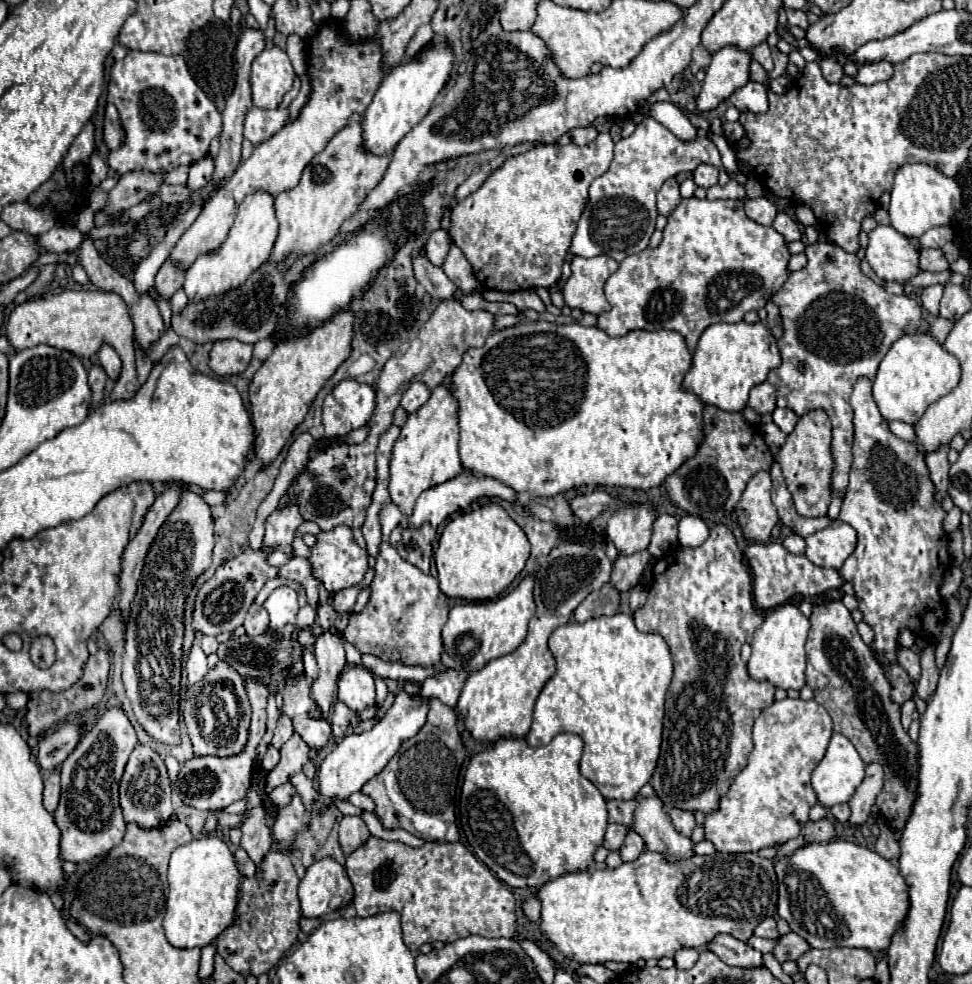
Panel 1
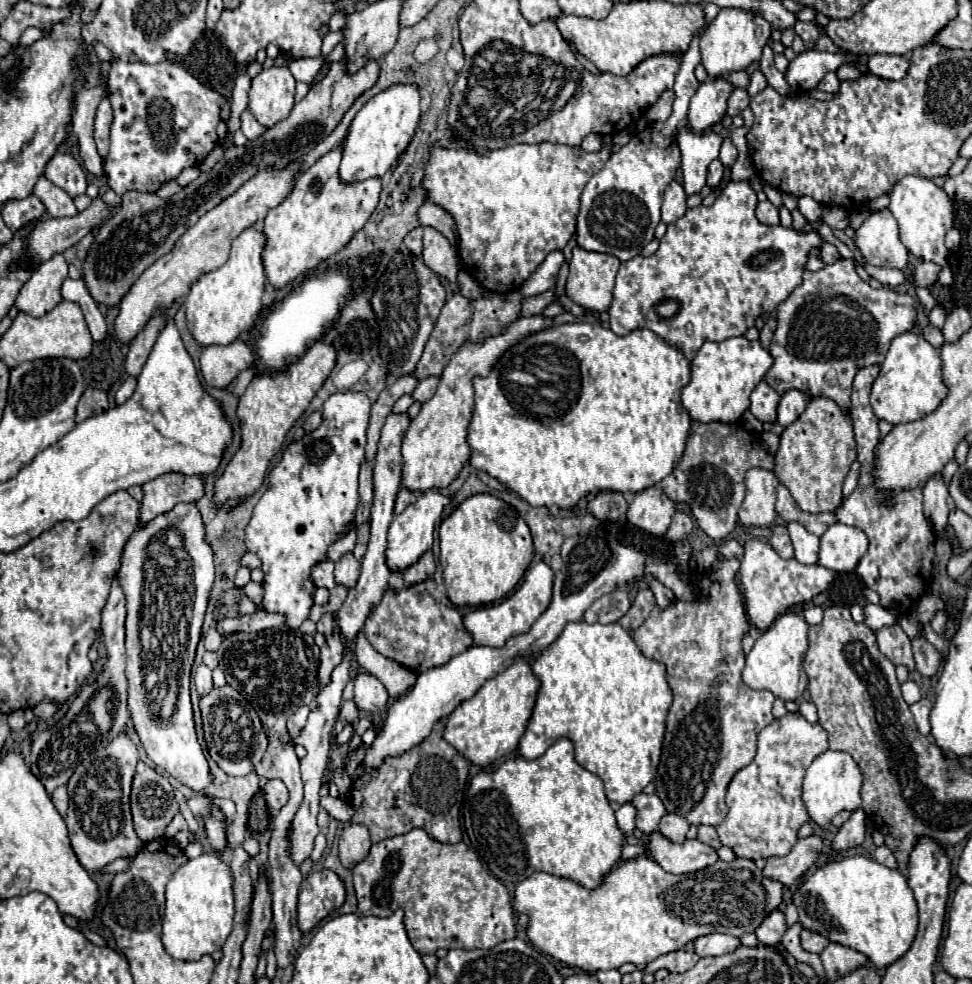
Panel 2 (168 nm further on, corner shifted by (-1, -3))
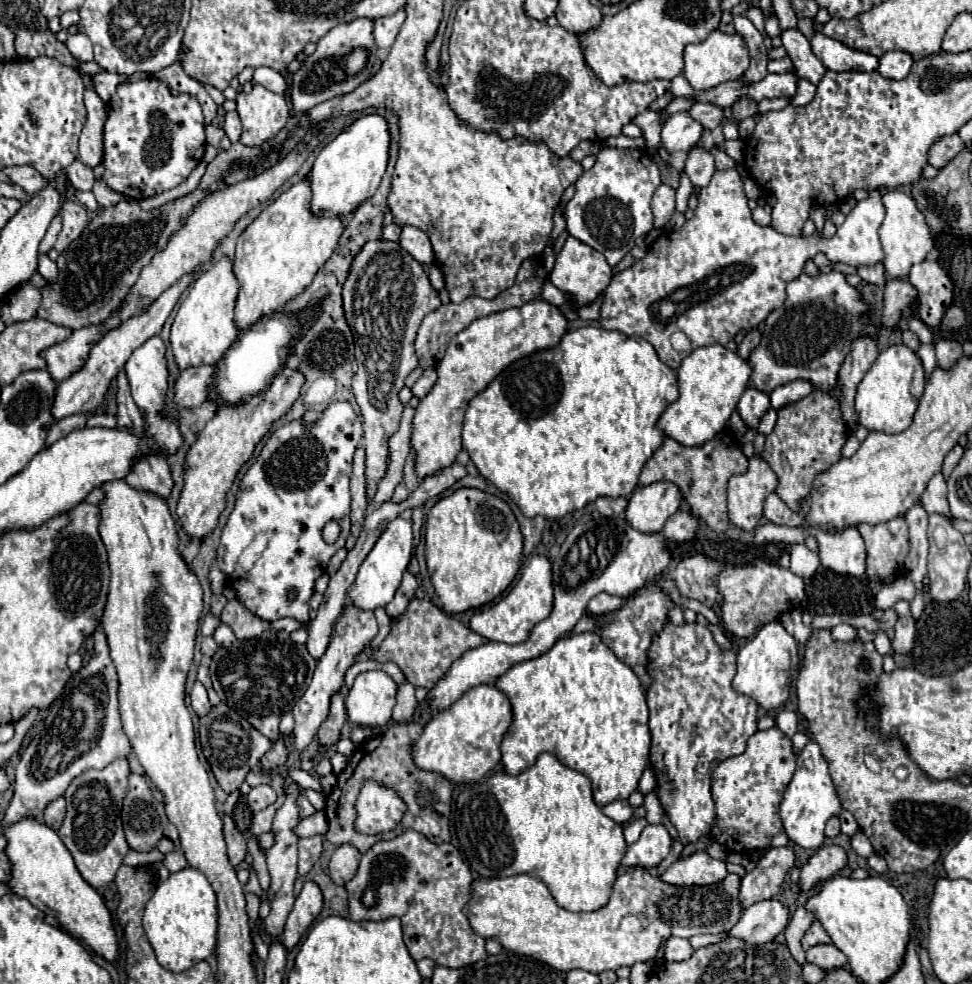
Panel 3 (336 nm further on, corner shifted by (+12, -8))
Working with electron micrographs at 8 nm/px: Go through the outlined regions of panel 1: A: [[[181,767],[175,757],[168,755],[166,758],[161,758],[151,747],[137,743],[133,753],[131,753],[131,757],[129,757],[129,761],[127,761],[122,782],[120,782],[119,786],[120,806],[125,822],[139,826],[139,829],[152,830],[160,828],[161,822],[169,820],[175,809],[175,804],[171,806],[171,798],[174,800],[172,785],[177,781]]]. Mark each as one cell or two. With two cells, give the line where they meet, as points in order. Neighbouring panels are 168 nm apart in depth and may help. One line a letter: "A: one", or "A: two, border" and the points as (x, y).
A: two, border (164, 758), (164, 767), (172, 784)

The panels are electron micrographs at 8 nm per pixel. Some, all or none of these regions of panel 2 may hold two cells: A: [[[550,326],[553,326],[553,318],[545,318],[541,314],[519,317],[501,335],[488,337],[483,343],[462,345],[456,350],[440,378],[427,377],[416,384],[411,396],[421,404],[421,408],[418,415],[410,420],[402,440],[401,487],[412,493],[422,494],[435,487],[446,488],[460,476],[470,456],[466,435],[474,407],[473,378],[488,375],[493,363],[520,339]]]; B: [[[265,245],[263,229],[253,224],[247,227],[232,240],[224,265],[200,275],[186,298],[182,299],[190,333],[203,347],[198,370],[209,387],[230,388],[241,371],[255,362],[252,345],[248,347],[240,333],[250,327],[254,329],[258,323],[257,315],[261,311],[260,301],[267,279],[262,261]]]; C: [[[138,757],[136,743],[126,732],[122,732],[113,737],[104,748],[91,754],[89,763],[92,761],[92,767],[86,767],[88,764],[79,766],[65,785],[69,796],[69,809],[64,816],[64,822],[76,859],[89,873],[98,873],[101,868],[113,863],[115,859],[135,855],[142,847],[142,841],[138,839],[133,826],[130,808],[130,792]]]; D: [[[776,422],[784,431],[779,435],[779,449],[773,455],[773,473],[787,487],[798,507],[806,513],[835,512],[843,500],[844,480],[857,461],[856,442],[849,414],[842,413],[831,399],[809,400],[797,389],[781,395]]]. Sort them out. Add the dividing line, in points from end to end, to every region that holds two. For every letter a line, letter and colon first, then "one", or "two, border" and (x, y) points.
A: two, border (439, 378), (433, 394), (421, 404)
B: two, border (241, 338), (233, 340), (228, 344), (210, 344), (203, 348)
C: one
D: two, border (809, 400), (803, 411), (785, 427)

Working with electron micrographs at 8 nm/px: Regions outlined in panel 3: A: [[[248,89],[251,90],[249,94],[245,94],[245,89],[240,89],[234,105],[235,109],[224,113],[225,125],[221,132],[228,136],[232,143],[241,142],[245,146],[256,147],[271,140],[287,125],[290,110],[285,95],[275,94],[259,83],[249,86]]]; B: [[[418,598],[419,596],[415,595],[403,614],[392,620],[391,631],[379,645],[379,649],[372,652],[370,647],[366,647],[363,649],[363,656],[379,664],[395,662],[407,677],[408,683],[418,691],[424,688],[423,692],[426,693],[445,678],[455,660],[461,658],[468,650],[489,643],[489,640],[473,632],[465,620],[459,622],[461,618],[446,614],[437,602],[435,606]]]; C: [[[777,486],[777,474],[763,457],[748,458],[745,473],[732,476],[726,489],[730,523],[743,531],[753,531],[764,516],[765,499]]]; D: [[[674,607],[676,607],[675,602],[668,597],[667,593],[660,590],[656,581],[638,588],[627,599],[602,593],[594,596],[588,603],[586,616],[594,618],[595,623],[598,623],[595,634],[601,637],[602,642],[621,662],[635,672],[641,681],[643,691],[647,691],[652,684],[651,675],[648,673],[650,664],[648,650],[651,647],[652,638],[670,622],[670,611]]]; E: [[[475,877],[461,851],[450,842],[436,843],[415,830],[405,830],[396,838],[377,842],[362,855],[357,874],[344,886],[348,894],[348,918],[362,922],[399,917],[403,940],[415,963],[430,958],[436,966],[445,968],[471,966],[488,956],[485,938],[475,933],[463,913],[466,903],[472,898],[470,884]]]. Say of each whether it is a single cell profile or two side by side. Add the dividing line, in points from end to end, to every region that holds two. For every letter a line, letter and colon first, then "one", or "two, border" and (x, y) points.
A: two, border (234, 110), (238, 114), (241, 125), (239, 141)
B: one
C: one
D: two, border (624, 599), (616, 609), (609, 612), (586, 613)
E: one

